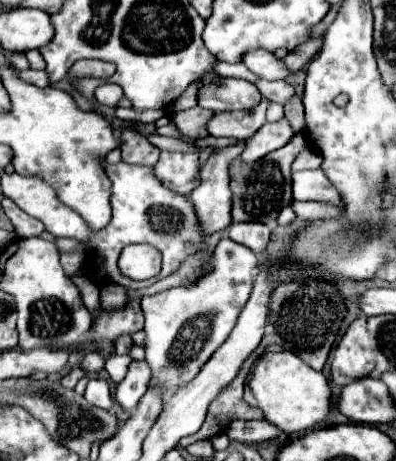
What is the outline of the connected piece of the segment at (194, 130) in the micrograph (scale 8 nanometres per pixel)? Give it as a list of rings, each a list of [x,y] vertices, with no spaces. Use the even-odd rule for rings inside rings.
[[[192,107],[192,109],[184,109],[184,111],[174,113],[172,115],[172,121],[180,129],[182,135],[192,137],[192,139],[198,139],[198,137],[208,137],[206,125],[210,121],[210,115],[214,115],[214,113],[208,111],[208,109]]]

